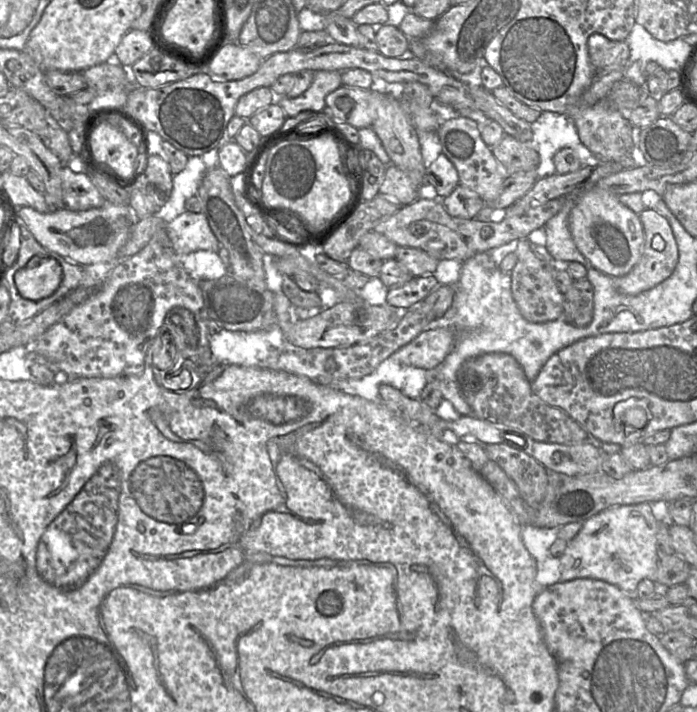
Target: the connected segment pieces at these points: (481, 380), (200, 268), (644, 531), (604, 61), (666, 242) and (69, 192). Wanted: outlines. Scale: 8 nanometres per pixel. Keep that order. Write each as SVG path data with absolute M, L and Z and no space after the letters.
M488 353L467 360L457 372L457 384L472 409L472 415L482 421L519 430L545 443L573 445L591 440L589 434L566 412L546 404L534 394L523 368L509 354Z
M198 250L179 254L179 261L196 282L219 279L228 273L218 253L212 251Z
M649 503L610 507L583 522L579 533L568 542L559 558L561 576L559 582L579 578L605 581L622 592L636 595L639 582L653 578L658 565L656 535L658 520Z
M595 33L587 40L589 59L595 70L611 65L623 65L627 68L629 46L625 40L609 40L602 34Z
M646 208L639 214L644 230L642 254L632 270L614 278L616 289L627 295L636 295L662 283L671 276L678 263L678 247L668 221L656 210Z
M67 165L61 170L63 206L72 211L99 208L106 202L87 173L74 173Z

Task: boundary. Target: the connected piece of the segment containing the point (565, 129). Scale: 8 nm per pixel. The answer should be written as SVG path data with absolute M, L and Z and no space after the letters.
M542 111L537 120L530 124L533 132L532 146L540 158L536 169L539 178L557 173L553 157L563 148L572 148L577 153L582 167L597 164L600 160L582 144L571 117Z

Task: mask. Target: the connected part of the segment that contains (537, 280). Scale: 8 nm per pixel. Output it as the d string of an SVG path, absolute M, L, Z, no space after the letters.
M528 239L518 241L515 250L517 262L511 271L511 289L513 299L521 315L529 322L541 323L561 318L564 310L564 294L554 281L554 270L557 262L548 252L546 246L541 246Z

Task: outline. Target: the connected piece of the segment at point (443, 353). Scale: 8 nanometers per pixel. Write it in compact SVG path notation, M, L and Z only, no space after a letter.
M451 328L424 330L389 357L407 366L433 370L444 361L454 344Z

